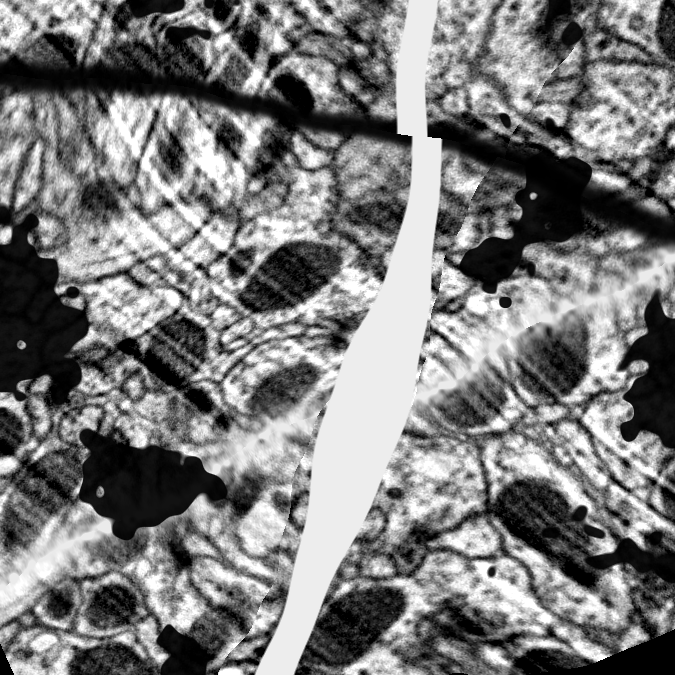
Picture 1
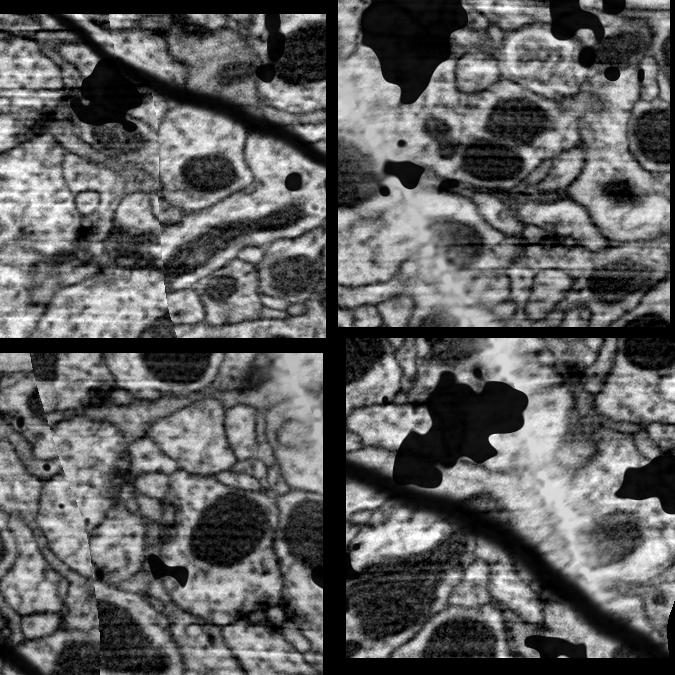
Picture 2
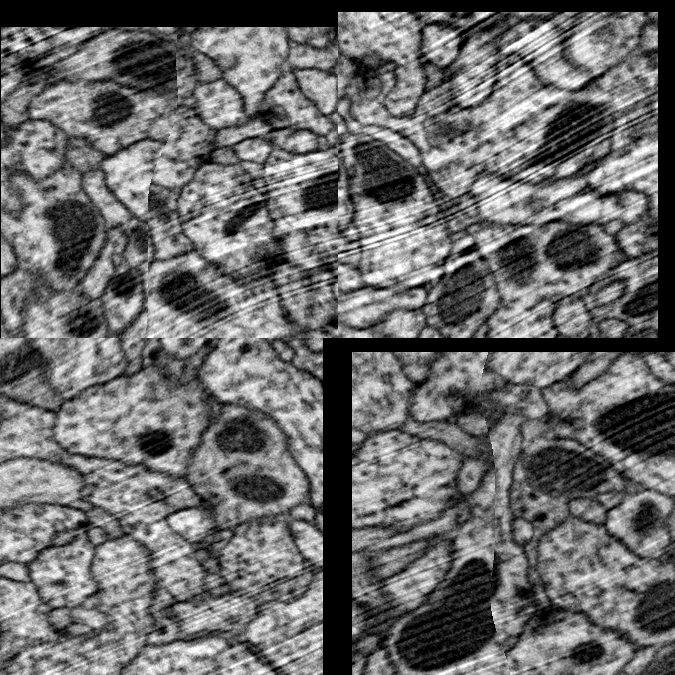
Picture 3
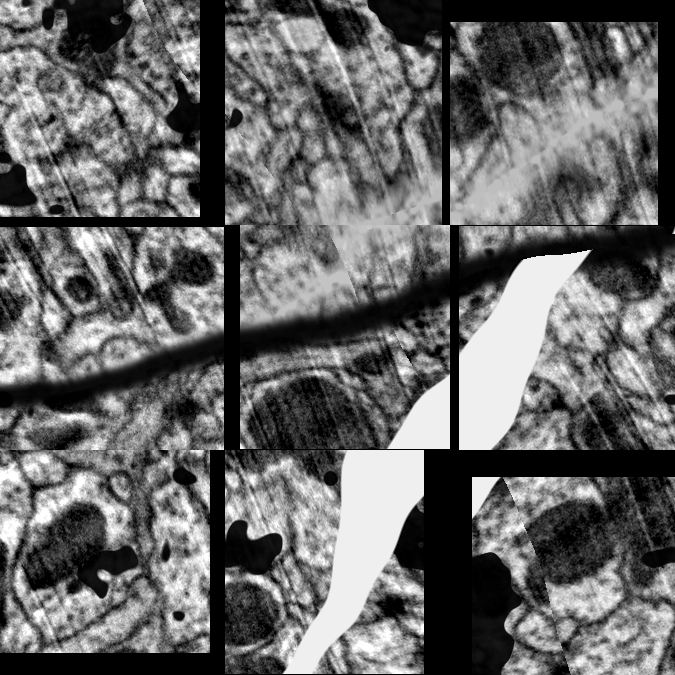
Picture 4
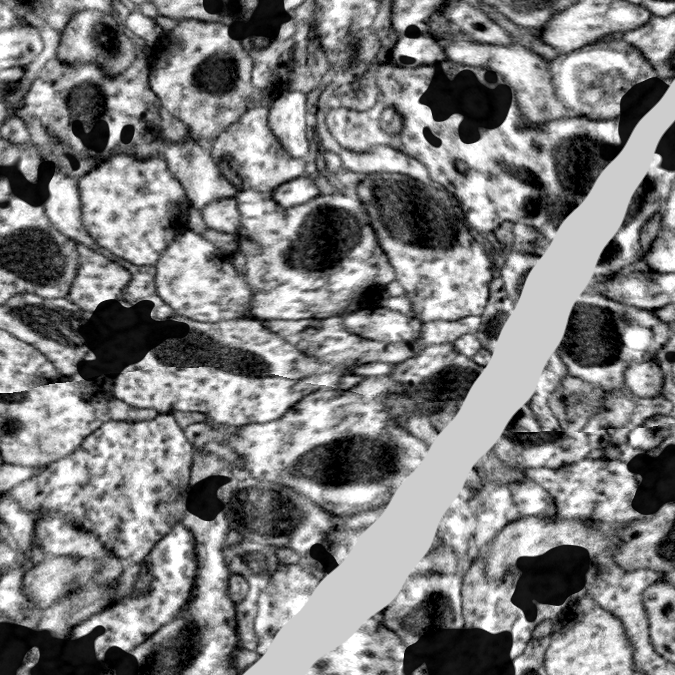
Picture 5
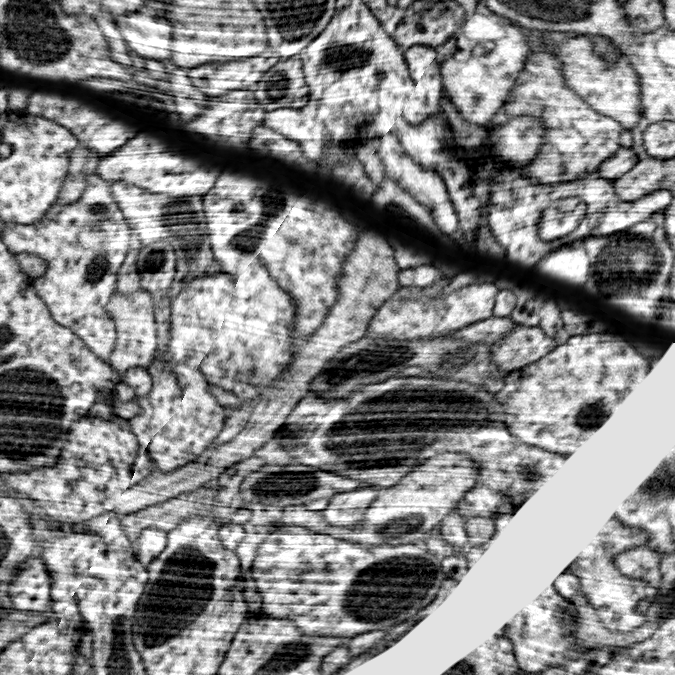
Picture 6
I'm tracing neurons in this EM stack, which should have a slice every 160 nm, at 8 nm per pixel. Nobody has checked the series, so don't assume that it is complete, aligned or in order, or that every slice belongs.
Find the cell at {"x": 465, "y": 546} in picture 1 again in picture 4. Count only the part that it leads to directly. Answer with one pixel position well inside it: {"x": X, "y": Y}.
{"x": 420, "y": 66}

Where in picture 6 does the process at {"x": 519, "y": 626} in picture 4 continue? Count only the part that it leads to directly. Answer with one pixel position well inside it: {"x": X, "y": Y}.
{"x": 640, "y": 563}

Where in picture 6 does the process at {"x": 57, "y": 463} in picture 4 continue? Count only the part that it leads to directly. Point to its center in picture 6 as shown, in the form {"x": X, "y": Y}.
{"x": 150, "y": 544}

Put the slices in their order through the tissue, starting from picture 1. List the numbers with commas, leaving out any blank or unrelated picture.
1, 2, 5, 3, 6, 4

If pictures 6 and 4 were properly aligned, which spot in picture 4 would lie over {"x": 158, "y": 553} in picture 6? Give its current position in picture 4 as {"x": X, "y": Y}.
{"x": 41, "y": 488}

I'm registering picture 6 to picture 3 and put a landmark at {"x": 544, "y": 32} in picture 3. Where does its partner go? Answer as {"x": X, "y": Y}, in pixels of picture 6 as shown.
{"x": 554, "y": 46}

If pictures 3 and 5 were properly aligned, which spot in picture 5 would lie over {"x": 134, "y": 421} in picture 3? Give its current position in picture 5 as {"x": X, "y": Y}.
{"x": 612, "y": 492}

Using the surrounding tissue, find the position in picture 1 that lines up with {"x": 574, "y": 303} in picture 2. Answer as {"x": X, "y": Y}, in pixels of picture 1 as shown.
{"x": 74, "y": 432}

